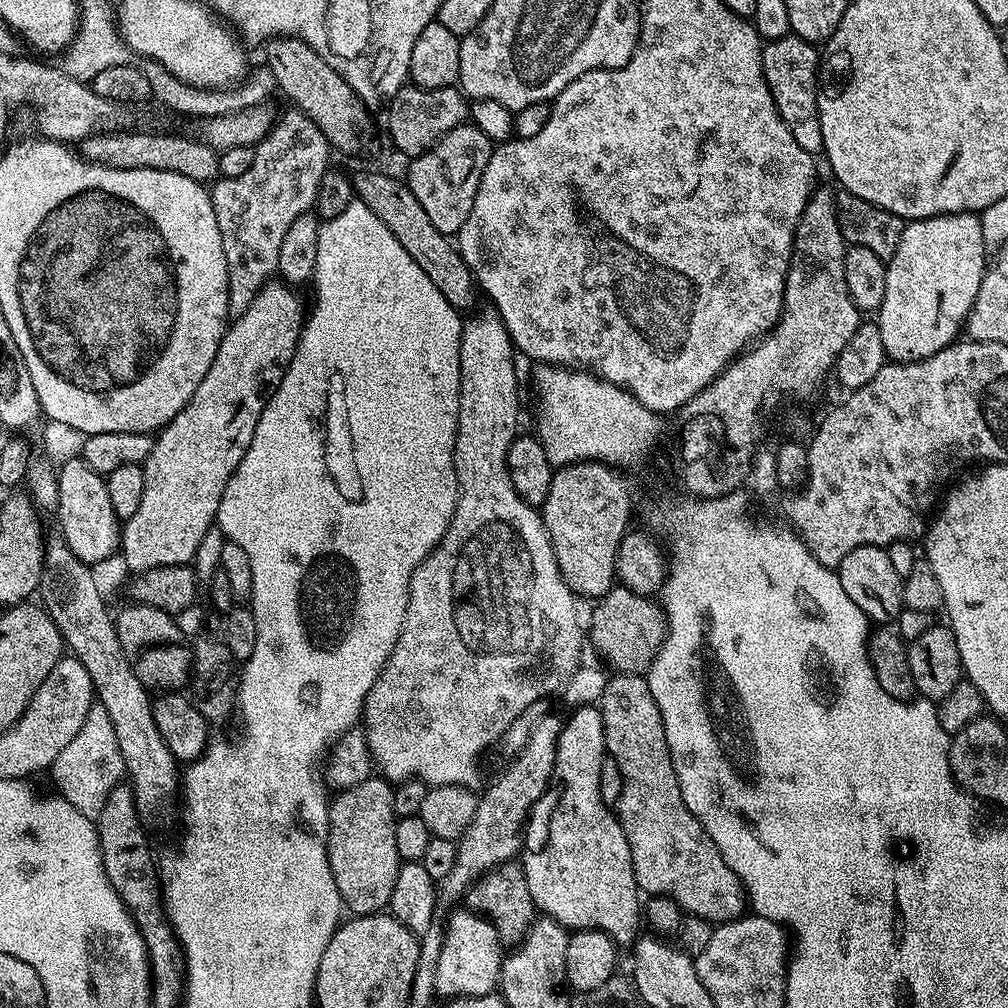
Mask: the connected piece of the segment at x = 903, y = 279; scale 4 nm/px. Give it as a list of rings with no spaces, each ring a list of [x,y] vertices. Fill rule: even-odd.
[[[958,212],[955,216],[931,216],[905,223],[897,249],[886,261],[886,294],[882,294],[882,306],[878,313],[882,346],[889,361],[909,364],[925,360],[938,354],[961,335],[962,325],[967,321],[968,312],[982,286],[986,271],[984,251],[986,245],[979,215]]]

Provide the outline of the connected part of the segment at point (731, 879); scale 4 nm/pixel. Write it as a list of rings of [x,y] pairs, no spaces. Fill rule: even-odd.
[[[613,675],[600,696],[598,707],[604,727],[604,747],[611,760],[618,762],[618,770],[622,774],[622,798],[614,805],[614,811],[630,846],[636,887],[649,897],[670,898],[680,907],[681,912],[709,920],[714,926],[739,920],[746,912],[744,888],[734,870],[726,866],[710,834],[706,834],[698,818],[690,814],[682,798],[674,766],[670,762],[670,750],[666,746],[662,714],[658,710],[658,702],[654,702],[654,694],[650,694],[647,679],[643,675]]]

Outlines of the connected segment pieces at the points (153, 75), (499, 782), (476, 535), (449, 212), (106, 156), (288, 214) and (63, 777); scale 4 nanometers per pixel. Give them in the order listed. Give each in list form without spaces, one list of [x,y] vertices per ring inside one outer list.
[[[144,60],[142,67],[146,78],[150,82],[152,100],[166,108],[170,108],[174,112],[182,112],[188,116],[211,118],[234,114],[236,111],[242,111],[246,107],[269,103],[273,99],[271,97],[272,92],[275,93],[277,91],[274,74],[266,66],[253,67],[243,83],[231,88],[199,88],[198,86],[190,86],[186,82],[174,78],[161,64],[156,64],[153,60]]]
[[[556,714],[544,716],[533,726],[525,745],[511,757],[512,765],[485,790],[484,796],[482,792],[476,805],[474,822],[470,822],[457,843],[458,862],[454,862],[454,870],[450,870],[448,877],[439,881],[438,904],[441,909],[455,909],[476,880],[521,855],[524,825],[528,822],[532,807],[538,798],[542,798],[552,780],[558,738],[563,725],[564,720],[556,717]]]
[[[495,310],[489,312],[473,311],[472,317],[463,321],[464,329],[462,330],[462,338],[460,339],[460,393],[458,394],[458,426],[456,427],[456,441],[454,442],[454,466],[456,467],[456,509],[454,510],[454,518],[450,518],[450,526],[446,530],[446,534],[442,538],[442,542],[437,548],[428,555],[424,561],[419,564],[414,570],[414,574],[410,578],[410,590],[408,591],[408,605],[406,606],[406,618],[402,622],[402,634],[398,634],[398,642],[394,646],[394,650],[390,654],[390,658],[386,662],[386,666],[382,670],[382,674],[374,682],[374,686],[370,690],[370,694],[364,703],[364,715],[362,717],[363,730],[368,739],[368,745],[372,751],[372,758],[375,767],[378,769],[379,775],[389,782],[401,782],[403,780],[421,780],[423,784],[435,786],[438,784],[445,784],[446,786],[458,786],[459,788],[477,787],[476,783],[480,780],[480,755],[491,746],[492,743],[499,741],[503,737],[511,723],[514,722],[531,703],[551,697],[551,692],[559,693],[563,689],[564,684],[574,674],[578,667],[582,664],[580,659],[580,647],[585,647],[586,632],[582,627],[582,620],[580,624],[580,612],[576,609],[578,598],[570,590],[570,586],[566,586],[566,582],[562,578],[562,574],[558,570],[558,562],[554,558],[554,550],[552,543],[548,537],[548,531],[544,525],[544,517],[537,509],[531,508],[526,502],[522,502],[522,498],[518,498],[518,490],[514,490],[514,482],[510,482],[510,470],[506,462],[506,454],[510,450],[513,440],[518,435],[516,423],[520,420],[520,380],[516,377],[516,356],[518,357],[517,349],[514,347],[510,334],[506,330],[506,326],[500,320],[500,313]]]
[[[465,122],[447,132],[433,148],[407,161],[408,189],[414,194],[414,198],[418,198],[430,222],[434,222],[434,226],[438,226],[444,236],[455,237],[462,222],[470,218],[470,210],[474,206],[486,162],[490,162],[492,157],[493,147],[492,141],[486,138],[486,134],[482,134],[482,130],[475,128],[471,122]]]
[[[125,130],[123,132],[110,132],[88,136],[79,141],[78,152],[86,160],[94,164],[101,164],[107,168],[118,170],[170,170],[170,174],[182,174],[182,178],[194,178],[198,183],[207,185],[217,179],[220,170],[218,152],[200,138],[191,140],[188,136],[175,136],[172,132],[136,132]]]
[[[289,107],[288,112],[282,111],[275,117],[275,124],[266,134],[264,140],[255,145],[256,153],[254,154],[254,163],[251,164],[250,170],[246,170],[246,174],[240,175],[239,178],[220,178],[211,185],[210,195],[212,205],[214,206],[214,218],[218,218],[218,234],[222,234],[222,250],[226,254],[226,270],[228,271],[228,311],[233,317],[241,316],[250,306],[250,302],[254,302],[257,294],[264,289],[264,285],[269,283],[277,275],[276,267],[278,266],[278,250],[282,250],[282,238],[286,238],[286,230],[290,230],[290,225],[294,222],[294,218],[298,218],[302,214],[313,211],[316,203],[316,195],[318,194],[318,186],[322,182],[322,174],[329,171],[328,152],[330,153],[330,145],[326,134],[322,134],[322,130],[318,130],[318,126],[314,126],[314,122],[310,122],[310,118],[300,111],[299,108]]]
[[[93,701],[82,729],[52,763],[50,775],[57,786],[55,789],[76,810],[96,820],[104,812],[111,792],[125,779],[126,773],[125,759],[122,758],[110,713],[100,701]]]

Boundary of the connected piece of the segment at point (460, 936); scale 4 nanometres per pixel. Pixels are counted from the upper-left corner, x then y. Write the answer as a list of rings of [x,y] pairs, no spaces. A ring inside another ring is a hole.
[[[456,910],[444,926],[442,955],[438,957],[436,994],[440,998],[485,996],[497,991],[502,963],[502,943],[491,920],[475,911]]]

